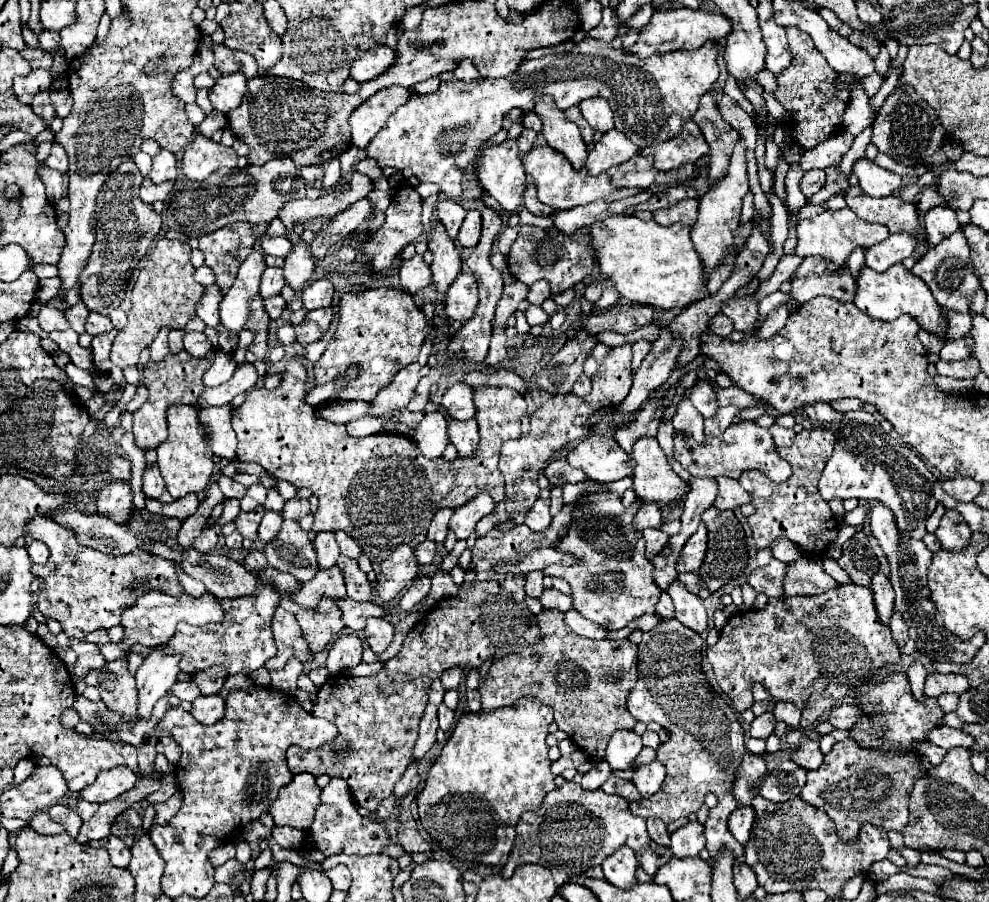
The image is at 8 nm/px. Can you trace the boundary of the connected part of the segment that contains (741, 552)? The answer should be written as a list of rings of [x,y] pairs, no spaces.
[[[711,506],[709,510],[703,512],[701,520],[707,526],[707,554],[705,560],[699,568],[699,576],[701,580],[705,580],[707,590],[715,592],[721,586],[729,584],[731,580],[739,578],[749,562],[749,554],[747,554],[747,544],[745,544],[745,532],[741,528],[741,524],[737,524],[737,518],[731,510],[717,510],[715,506]]]

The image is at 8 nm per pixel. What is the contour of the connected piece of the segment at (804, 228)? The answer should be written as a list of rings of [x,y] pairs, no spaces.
[[[843,208],[843,210],[825,210],[813,220],[801,220],[797,224],[797,234],[799,234],[797,244],[799,256],[825,256],[827,260],[841,266],[857,246],[871,248],[873,244],[885,240],[889,236],[889,230],[883,224],[871,224],[861,220],[851,208]]]

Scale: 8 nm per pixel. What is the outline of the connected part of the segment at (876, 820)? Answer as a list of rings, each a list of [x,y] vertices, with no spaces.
[[[843,740],[825,756],[821,768],[807,772],[807,784],[801,798],[829,814],[837,824],[841,840],[855,840],[863,822],[901,832],[909,820],[909,792],[921,776],[925,776],[925,768],[913,754],[877,752],[861,748],[851,740]]]

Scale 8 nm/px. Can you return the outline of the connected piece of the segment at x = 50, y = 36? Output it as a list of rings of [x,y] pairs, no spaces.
[[[45,30],[45,32],[39,36],[39,42],[41,42],[41,48],[43,48],[43,50],[51,50],[51,48],[59,46],[59,32]]]

